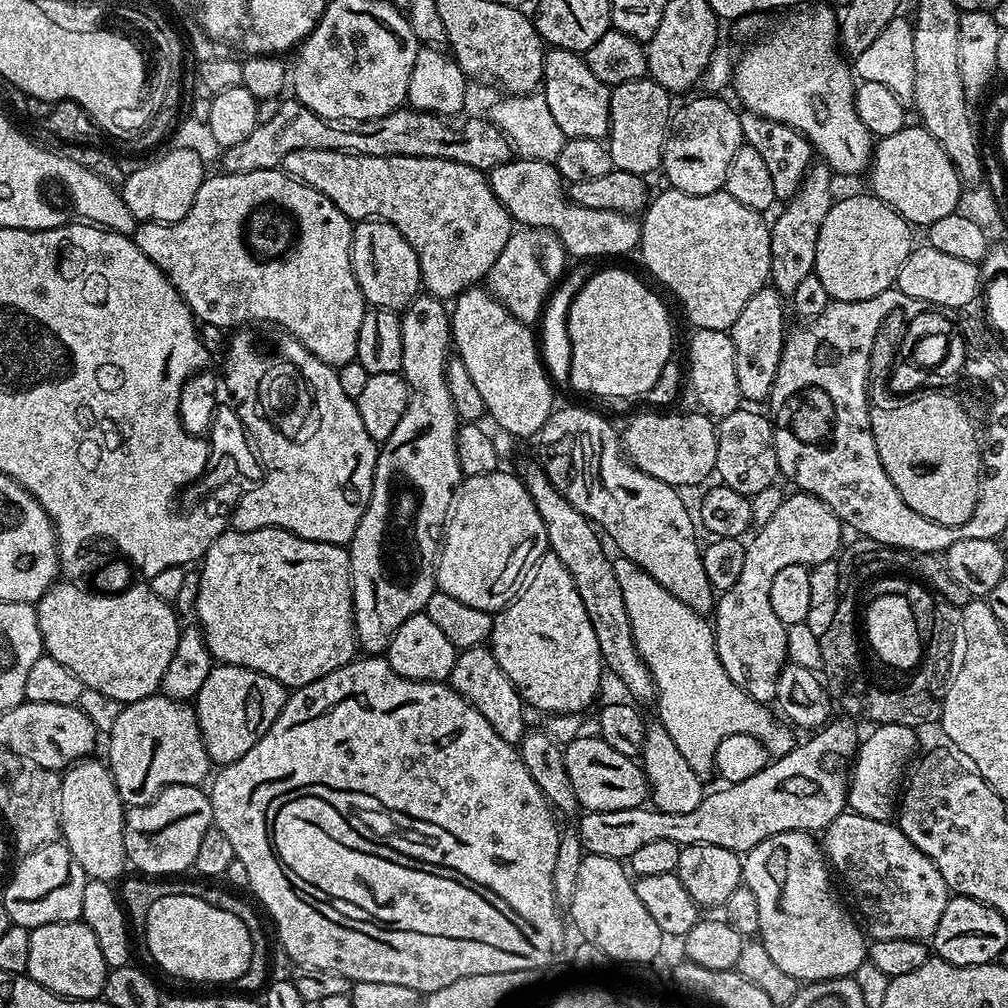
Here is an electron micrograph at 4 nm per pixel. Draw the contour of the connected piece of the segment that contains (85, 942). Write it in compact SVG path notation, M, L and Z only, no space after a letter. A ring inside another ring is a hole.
M83 922L47 924L31 929L30 962L26 975L54 995L63 996L66 1000L95 1000L103 997L109 971L106 958L102 958L102 949L98 946L98 938L94 938L94 930L90 930L90 926Z

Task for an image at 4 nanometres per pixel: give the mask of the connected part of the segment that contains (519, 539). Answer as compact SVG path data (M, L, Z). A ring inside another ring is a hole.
M505 470L469 476L461 483L444 525L436 586L446 594L495 613L504 607L541 558L549 551L546 526L519 475Z

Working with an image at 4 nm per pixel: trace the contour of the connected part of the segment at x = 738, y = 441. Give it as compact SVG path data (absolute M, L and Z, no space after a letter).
M742 406L730 414L719 417L716 424L718 458L715 475L719 483L738 490L738 494L752 497L758 490L766 490L777 483L780 476L778 454L774 442L774 425L767 415L751 412L751 407Z

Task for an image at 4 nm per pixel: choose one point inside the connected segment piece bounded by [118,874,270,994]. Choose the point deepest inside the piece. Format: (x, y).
(140, 892)

